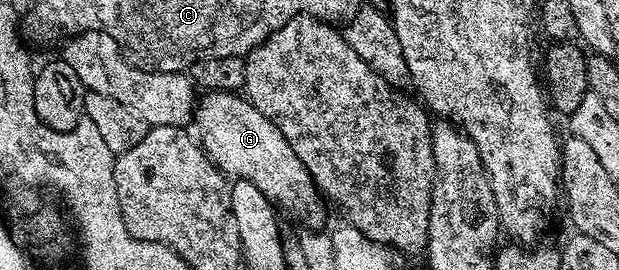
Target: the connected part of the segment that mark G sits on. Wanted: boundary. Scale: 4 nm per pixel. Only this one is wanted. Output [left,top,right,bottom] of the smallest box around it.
[193,91,325,230]

